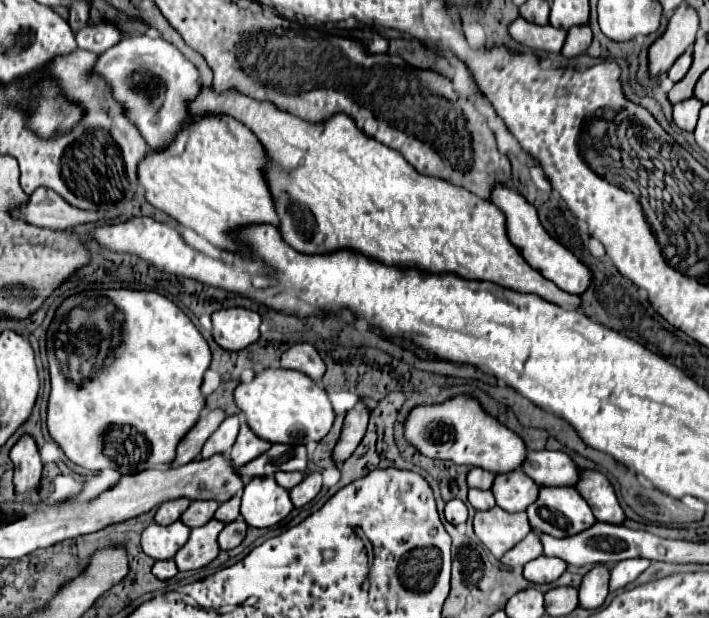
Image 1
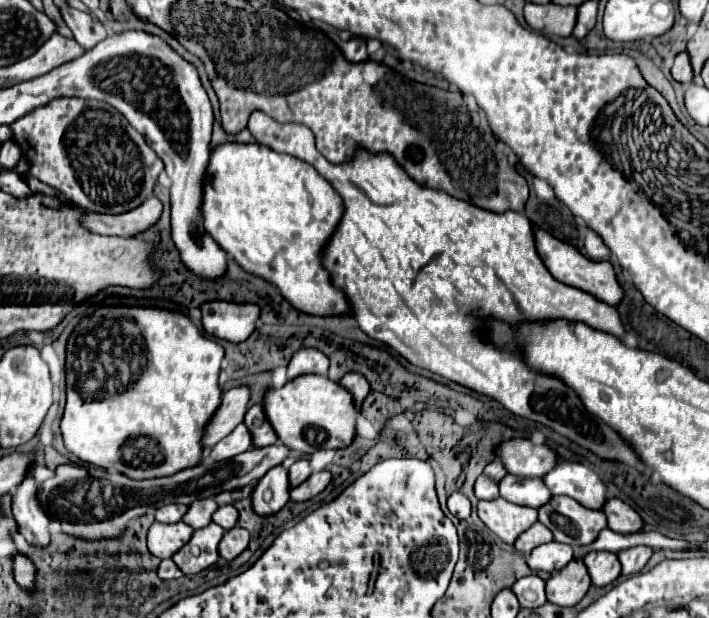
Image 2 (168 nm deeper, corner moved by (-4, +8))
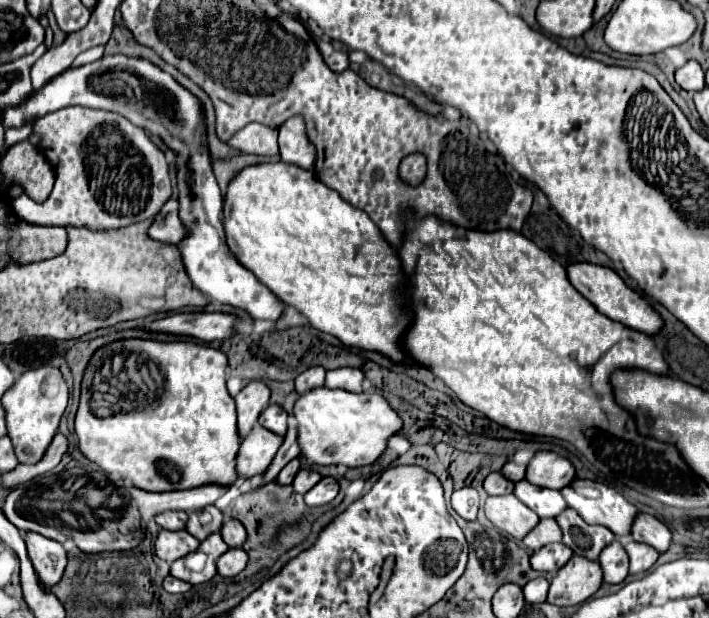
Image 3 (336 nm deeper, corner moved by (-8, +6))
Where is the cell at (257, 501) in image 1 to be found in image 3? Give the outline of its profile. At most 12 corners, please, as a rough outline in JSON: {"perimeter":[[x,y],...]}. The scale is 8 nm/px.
{"perimeter":[[293,459],[281,469],[275,481],[279,485],[291,485],[299,459]]}

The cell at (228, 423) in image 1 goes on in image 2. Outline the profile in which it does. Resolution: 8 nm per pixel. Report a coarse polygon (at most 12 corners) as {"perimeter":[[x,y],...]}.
{"perimeter":[[245,423],[211,449],[213,461],[227,461],[253,447]]}

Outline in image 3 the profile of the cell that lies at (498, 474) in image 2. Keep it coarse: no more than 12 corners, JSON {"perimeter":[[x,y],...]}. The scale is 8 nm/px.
{"perimeter":[[507,461],[501,473],[509,481],[519,481],[525,475],[523,465]]}

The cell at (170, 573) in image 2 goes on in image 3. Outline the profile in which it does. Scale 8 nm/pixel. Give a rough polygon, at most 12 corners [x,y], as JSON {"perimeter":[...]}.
{"perimeter":[[173,575],[163,579],[163,589],[169,593],[185,593],[191,585],[175,579]]}

